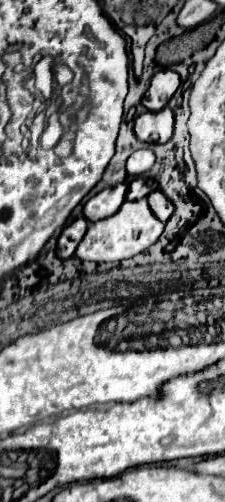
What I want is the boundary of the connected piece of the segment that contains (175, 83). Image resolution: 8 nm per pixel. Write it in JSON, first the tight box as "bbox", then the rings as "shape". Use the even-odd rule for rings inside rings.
{"bbox":[143,70,181,110],"shape":[[[159,70],[153,74],[149,90],[143,96],[143,106],[147,110],[161,110],[167,106],[167,102],[171,100],[171,96],[175,94],[175,90],[179,88],[181,78],[177,72],[173,70]]]}

